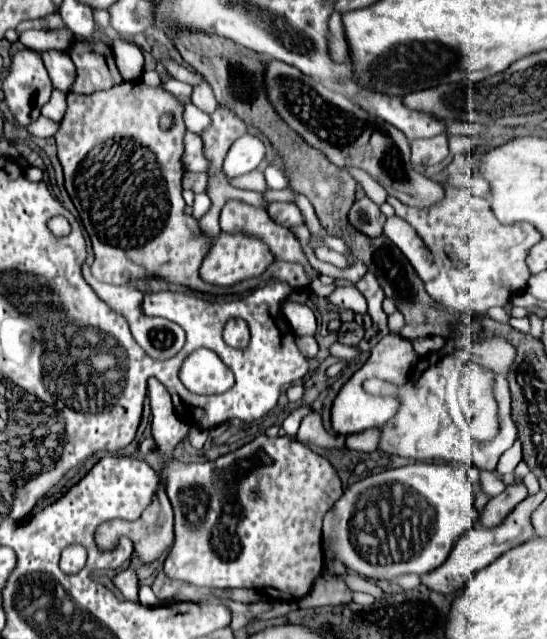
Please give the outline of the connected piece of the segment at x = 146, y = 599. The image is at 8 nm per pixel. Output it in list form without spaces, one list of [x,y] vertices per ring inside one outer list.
[[[143,585],[139,589],[139,602],[145,606],[158,606],[159,600],[150,586]]]

